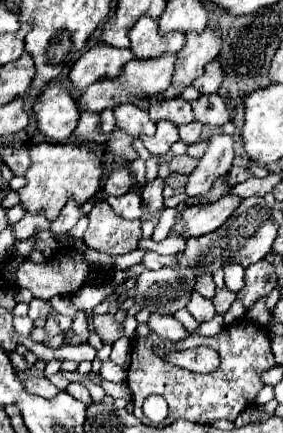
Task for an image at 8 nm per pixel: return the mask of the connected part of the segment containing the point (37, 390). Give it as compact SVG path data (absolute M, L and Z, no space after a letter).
M28 376L24 384L26 384L28 392L38 394L42 398L52 398L52 396L56 396L60 392L46 376Z

